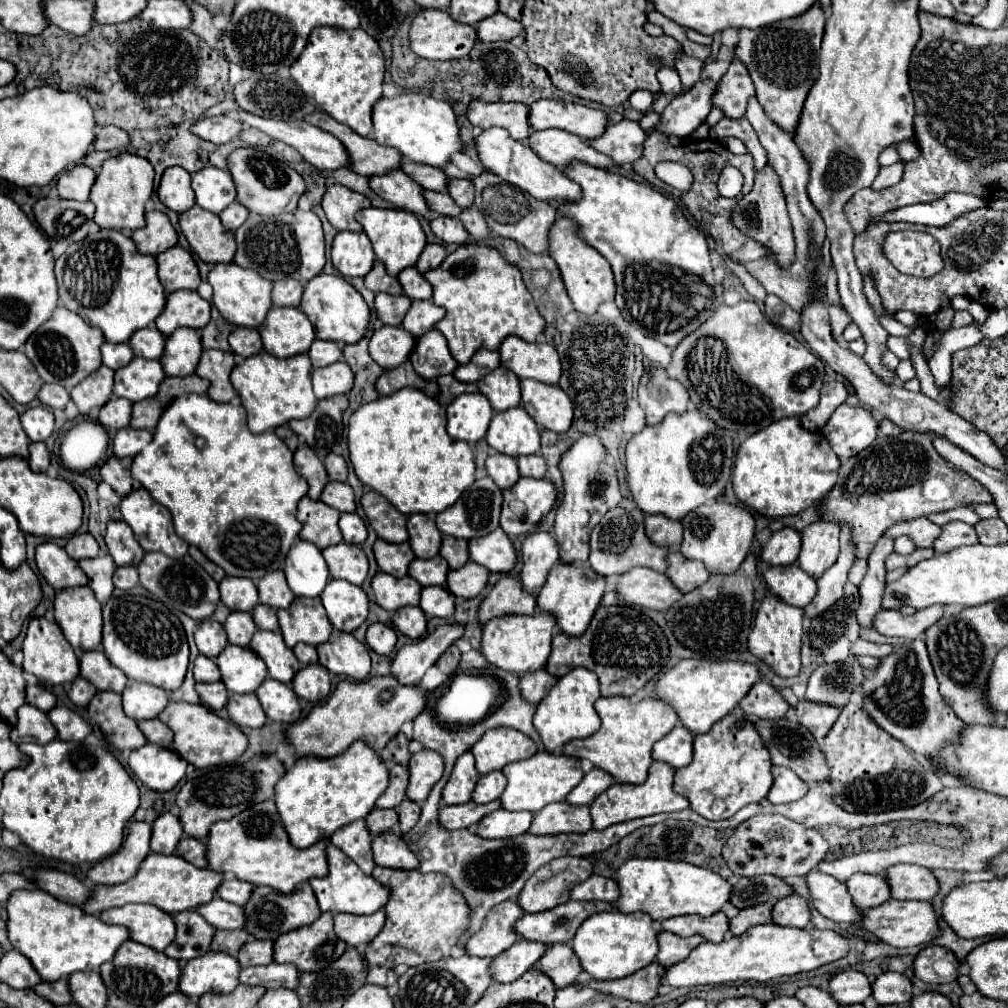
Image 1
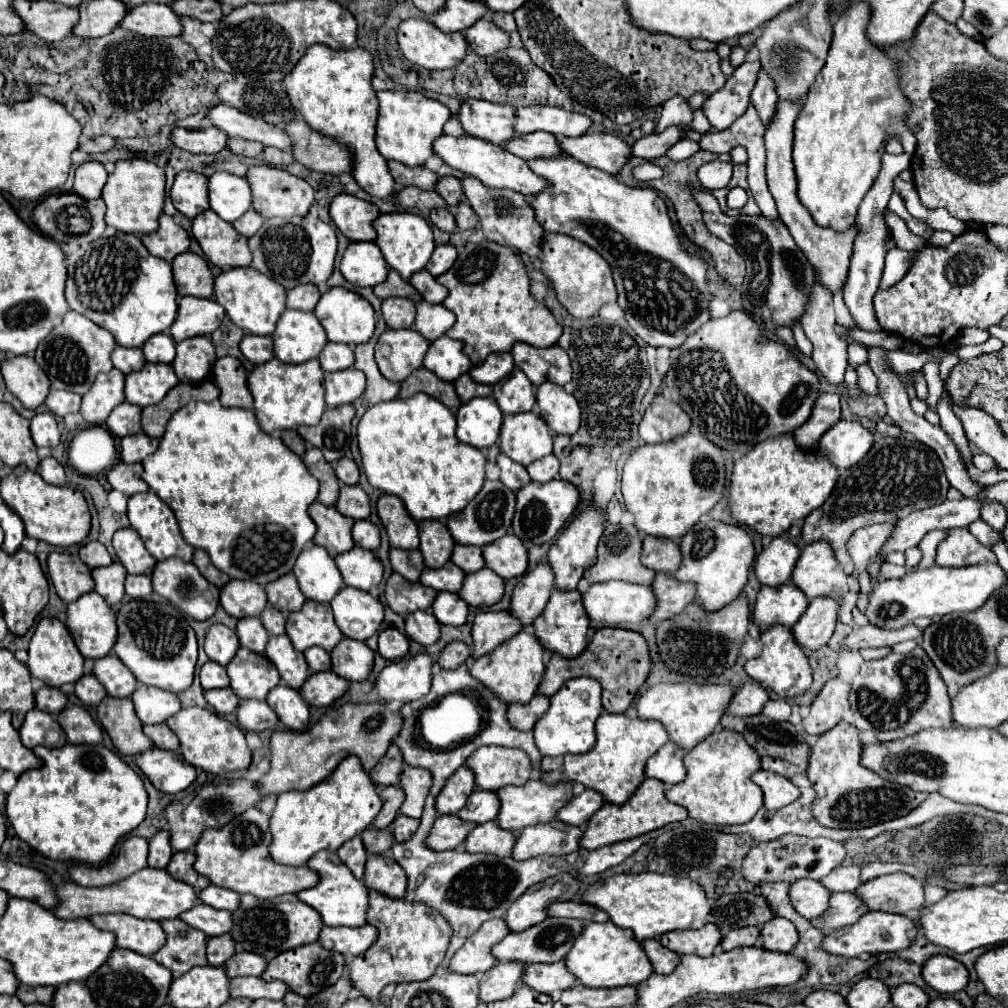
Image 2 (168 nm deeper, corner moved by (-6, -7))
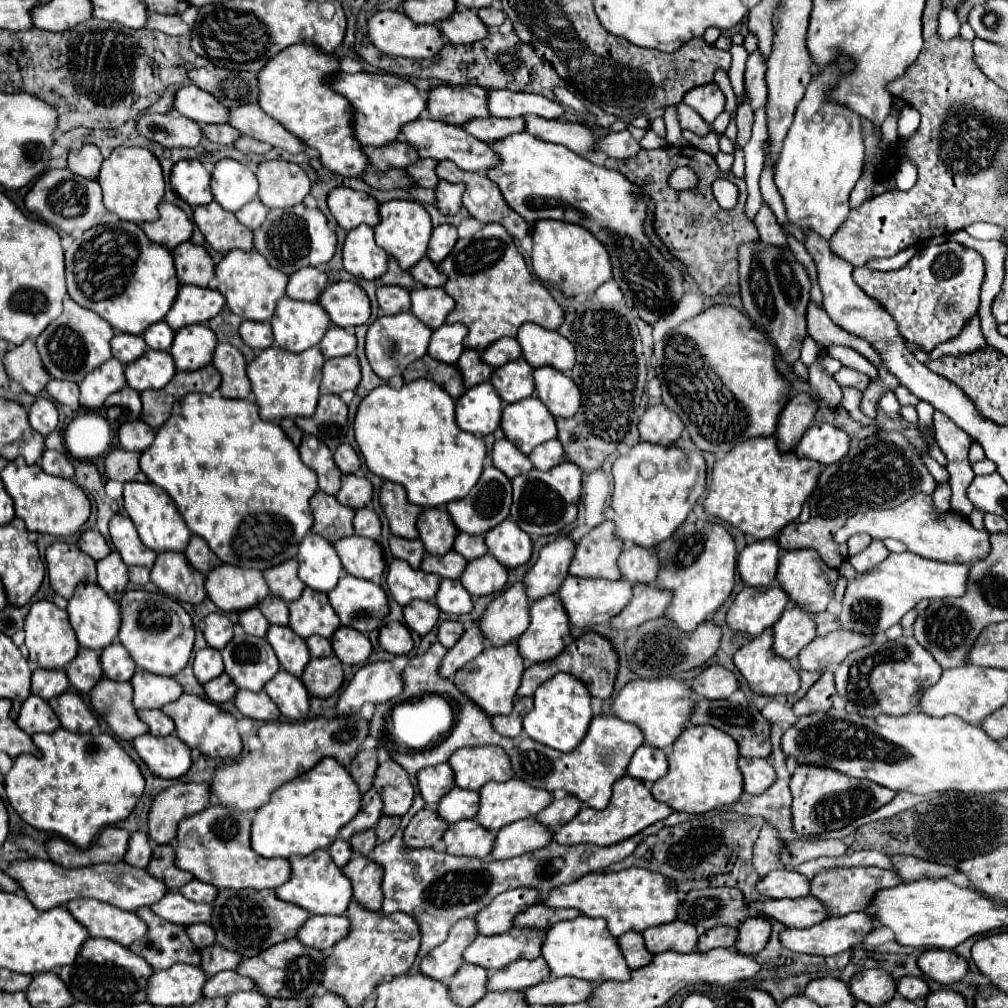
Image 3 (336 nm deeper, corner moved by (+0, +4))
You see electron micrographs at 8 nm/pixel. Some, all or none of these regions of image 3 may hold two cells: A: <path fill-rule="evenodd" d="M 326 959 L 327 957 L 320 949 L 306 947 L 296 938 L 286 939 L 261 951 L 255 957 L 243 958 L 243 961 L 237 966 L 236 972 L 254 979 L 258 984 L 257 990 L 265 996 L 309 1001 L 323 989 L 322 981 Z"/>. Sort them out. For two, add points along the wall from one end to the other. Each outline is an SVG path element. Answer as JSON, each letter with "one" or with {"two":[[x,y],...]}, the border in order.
{"A":"one"}

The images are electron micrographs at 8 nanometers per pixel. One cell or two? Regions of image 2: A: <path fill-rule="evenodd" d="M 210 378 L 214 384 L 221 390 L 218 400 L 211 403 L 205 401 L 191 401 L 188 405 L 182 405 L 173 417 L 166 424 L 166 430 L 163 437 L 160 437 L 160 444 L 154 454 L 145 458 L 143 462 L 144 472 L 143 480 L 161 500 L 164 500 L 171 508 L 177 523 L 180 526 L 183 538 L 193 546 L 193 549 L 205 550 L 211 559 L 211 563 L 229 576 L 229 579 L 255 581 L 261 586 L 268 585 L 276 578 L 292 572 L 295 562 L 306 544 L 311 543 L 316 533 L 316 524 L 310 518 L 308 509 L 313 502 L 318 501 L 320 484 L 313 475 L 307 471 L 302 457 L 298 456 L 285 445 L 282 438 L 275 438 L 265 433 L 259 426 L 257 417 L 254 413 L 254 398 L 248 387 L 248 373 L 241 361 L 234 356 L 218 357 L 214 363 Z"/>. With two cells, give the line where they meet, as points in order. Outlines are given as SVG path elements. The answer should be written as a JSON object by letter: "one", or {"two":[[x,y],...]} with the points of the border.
{"A":{"two":[[219,400],[226,407],[235,406],[253,409]]}}

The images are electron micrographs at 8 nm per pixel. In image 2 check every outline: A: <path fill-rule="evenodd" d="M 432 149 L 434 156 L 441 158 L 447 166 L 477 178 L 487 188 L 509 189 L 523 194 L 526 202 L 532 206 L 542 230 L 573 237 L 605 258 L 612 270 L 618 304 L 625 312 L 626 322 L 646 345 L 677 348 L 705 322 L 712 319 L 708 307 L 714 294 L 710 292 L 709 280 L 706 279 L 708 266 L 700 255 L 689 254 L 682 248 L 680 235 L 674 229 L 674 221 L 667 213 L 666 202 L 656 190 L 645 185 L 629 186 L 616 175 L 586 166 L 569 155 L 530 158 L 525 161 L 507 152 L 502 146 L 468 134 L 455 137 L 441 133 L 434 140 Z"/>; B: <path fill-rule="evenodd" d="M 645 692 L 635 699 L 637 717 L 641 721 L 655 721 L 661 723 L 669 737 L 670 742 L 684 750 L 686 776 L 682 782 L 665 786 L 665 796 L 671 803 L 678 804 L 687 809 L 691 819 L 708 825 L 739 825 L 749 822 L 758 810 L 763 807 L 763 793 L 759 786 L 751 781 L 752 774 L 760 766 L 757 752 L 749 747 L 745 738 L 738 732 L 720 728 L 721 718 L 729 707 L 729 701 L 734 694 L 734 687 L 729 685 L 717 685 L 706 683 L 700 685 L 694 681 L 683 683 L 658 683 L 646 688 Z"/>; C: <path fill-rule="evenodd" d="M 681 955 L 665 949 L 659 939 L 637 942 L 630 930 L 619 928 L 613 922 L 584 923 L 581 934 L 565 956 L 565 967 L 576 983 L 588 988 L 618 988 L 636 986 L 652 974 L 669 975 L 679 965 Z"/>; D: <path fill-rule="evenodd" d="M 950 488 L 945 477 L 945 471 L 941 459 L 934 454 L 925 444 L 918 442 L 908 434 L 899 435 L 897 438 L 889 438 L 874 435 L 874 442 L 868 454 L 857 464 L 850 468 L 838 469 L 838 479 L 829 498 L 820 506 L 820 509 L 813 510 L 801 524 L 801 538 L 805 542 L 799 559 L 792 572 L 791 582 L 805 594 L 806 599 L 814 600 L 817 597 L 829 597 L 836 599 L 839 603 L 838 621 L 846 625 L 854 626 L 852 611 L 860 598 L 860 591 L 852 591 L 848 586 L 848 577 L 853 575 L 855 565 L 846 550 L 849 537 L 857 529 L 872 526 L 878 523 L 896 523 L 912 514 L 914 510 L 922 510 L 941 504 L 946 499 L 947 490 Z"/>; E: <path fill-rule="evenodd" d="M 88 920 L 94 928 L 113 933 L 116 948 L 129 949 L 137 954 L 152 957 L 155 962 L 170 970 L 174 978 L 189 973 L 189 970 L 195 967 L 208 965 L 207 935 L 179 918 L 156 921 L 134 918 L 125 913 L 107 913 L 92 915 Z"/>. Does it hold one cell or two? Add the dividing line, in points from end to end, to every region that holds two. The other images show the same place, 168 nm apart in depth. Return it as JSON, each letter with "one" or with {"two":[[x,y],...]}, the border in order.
{"A":{"two":[[526,160],[529,168],[541,177],[546,185],[539,191],[525,196]]},"B":{"two":[[719,728],[699,741],[686,753]]},"C":{"two":[[640,942],[647,958],[654,973]]},"D":{"two":[[805,545],[813,541],[826,541],[833,552],[834,558],[848,576]]},"E":{"two":[[159,921],[158,923],[164,931],[165,941],[152,956]]}}

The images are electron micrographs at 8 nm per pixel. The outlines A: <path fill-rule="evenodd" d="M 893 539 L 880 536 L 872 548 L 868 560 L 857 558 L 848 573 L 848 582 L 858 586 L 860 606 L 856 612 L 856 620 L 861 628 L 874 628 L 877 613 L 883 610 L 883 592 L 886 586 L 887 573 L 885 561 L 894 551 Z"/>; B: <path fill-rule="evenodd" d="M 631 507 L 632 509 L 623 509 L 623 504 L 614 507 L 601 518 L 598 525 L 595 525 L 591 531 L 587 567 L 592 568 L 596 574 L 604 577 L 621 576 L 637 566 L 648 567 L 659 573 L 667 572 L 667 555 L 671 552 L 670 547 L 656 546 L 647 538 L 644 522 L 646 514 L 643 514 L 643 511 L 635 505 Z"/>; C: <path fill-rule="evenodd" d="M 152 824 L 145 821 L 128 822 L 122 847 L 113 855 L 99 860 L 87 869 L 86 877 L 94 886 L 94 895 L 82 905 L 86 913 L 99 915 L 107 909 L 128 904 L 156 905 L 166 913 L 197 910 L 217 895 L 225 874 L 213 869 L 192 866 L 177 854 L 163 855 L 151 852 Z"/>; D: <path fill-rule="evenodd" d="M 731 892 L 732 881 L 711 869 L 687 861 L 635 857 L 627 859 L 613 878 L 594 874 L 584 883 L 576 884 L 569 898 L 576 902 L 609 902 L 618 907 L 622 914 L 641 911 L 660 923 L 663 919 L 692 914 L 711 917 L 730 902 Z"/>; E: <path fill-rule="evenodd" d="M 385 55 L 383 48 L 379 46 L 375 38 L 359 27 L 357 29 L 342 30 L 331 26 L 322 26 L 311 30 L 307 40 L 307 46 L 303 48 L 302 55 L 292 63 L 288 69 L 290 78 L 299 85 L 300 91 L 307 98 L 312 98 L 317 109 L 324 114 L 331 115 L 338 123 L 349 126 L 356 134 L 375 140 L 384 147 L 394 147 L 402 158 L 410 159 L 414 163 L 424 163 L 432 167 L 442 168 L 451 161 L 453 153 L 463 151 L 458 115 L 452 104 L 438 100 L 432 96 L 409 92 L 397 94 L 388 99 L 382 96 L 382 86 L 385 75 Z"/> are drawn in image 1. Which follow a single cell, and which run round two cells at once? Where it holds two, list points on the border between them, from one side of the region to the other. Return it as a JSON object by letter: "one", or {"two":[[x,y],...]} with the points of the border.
{"A":{"two":[[868,560],[866,573],[858,585]]},"B":"one","C":{"two":[[150,851],[138,866],[136,873],[126,881],[112,885],[97,884],[94,886]]},"D":{"two":[[614,878],[619,887],[619,896],[615,904]]},"E":{"two":[[381,95],[372,106],[372,135]]}}

